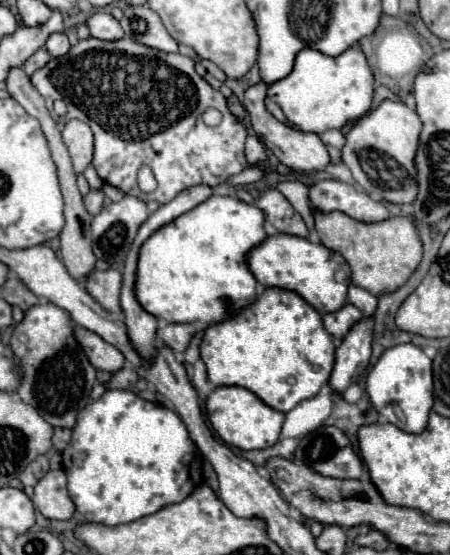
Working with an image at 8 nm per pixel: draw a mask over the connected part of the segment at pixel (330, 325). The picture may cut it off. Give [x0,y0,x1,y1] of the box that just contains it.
[324,303,362,339]

